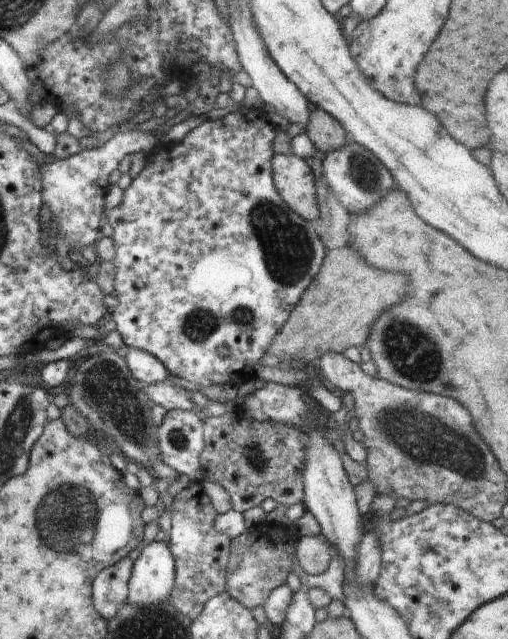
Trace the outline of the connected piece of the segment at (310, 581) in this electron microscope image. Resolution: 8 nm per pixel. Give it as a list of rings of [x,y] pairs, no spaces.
[[[333,553],[328,570],[321,575],[311,575],[303,572],[300,581],[308,588],[322,587],[330,593],[333,599],[339,599],[343,603],[344,599],[344,579],[346,576],[346,563],[339,555]]]

